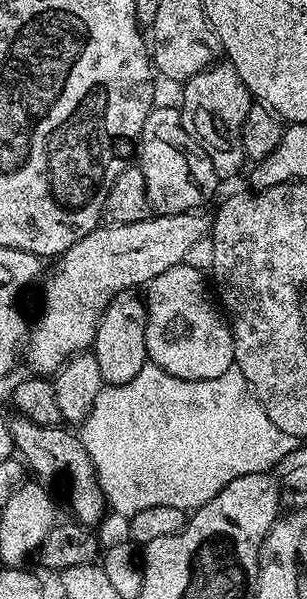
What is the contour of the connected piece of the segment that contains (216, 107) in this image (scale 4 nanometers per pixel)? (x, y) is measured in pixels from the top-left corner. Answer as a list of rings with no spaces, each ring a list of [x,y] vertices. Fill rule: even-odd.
[[[218,61],[213,66],[201,71],[195,77],[184,80],[181,91],[182,103],[179,103],[183,129],[207,153],[215,173],[219,177],[233,175],[247,163],[241,130],[243,117],[247,117],[249,108],[255,100],[250,95],[243,77],[228,61]]]

